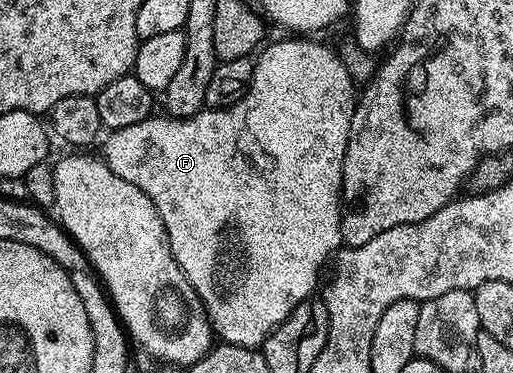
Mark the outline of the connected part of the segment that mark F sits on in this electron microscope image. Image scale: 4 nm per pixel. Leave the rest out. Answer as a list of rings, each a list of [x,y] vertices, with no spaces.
[[[311,37],[287,38],[291,39],[279,39],[271,44],[268,42],[258,52],[260,55],[259,59],[254,60],[255,72],[249,89],[243,94],[241,101],[237,101],[233,106],[204,109],[188,119],[152,117],[137,125],[128,125],[126,129],[110,132],[102,140],[103,162],[109,165],[109,169],[113,169],[113,173],[117,173],[117,177],[129,181],[129,185],[137,185],[137,189],[141,189],[141,193],[145,193],[145,197],[153,201],[167,230],[173,257],[187,278],[188,288],[192,292],[196,291],[194,294],[198,302],[207,312],[212,332],[218,338],[220,335],[223,343],[232,343],[237,347],[262,348],[264,346],[262,343],[270,337],[271,331],[277,330],[294,313],[295,306],[303,302],[306,304],[316,294],[315,282],[319,279],[319,270],[322,269],[323,262],[327,258],[328,262],[343,243],[339,220],[343,194],[343,166],[345,149],[349,141],[349,125],[357,102],[357,83],[348,73],[347,65],[342,58],[338,54],[334,55],[325,44],[314,43],[311,40],[314,38]]]

